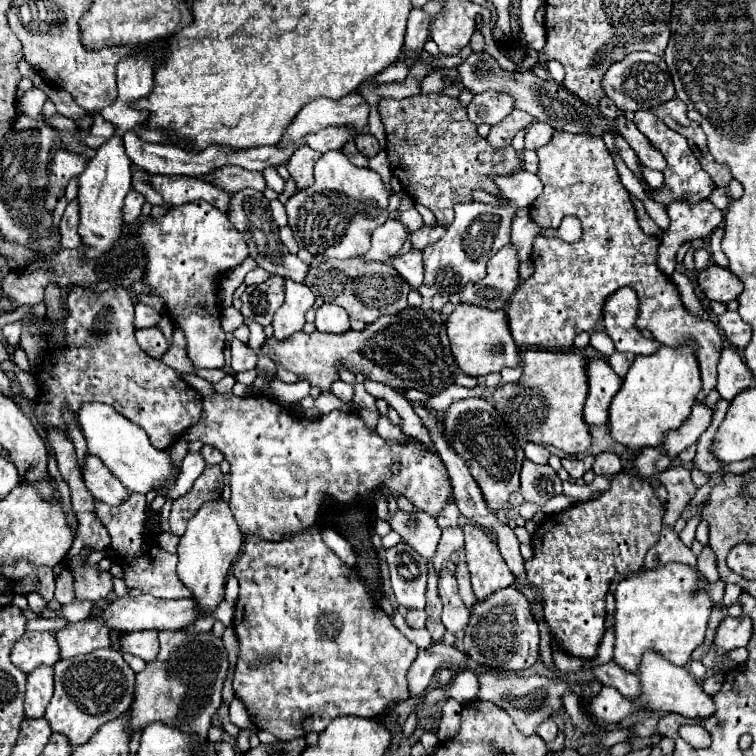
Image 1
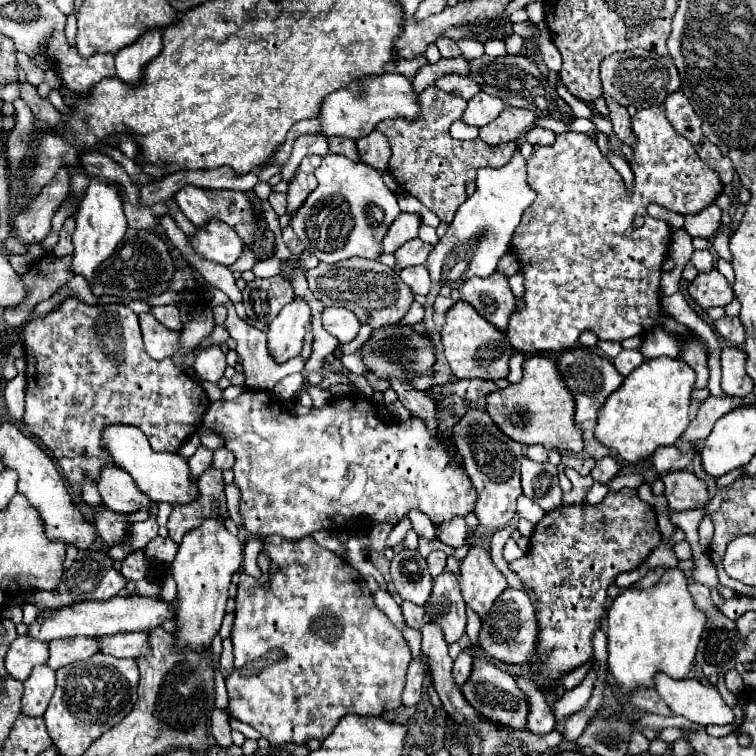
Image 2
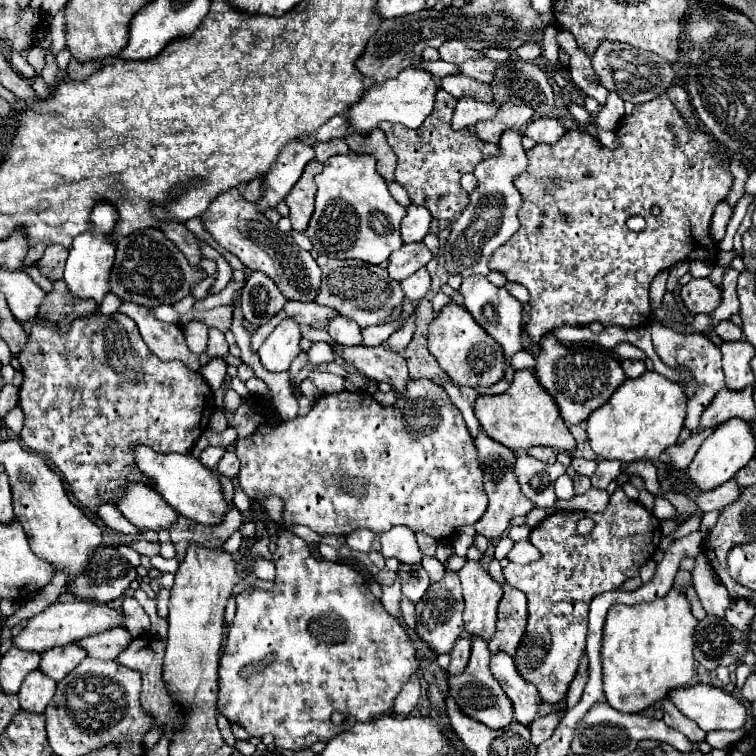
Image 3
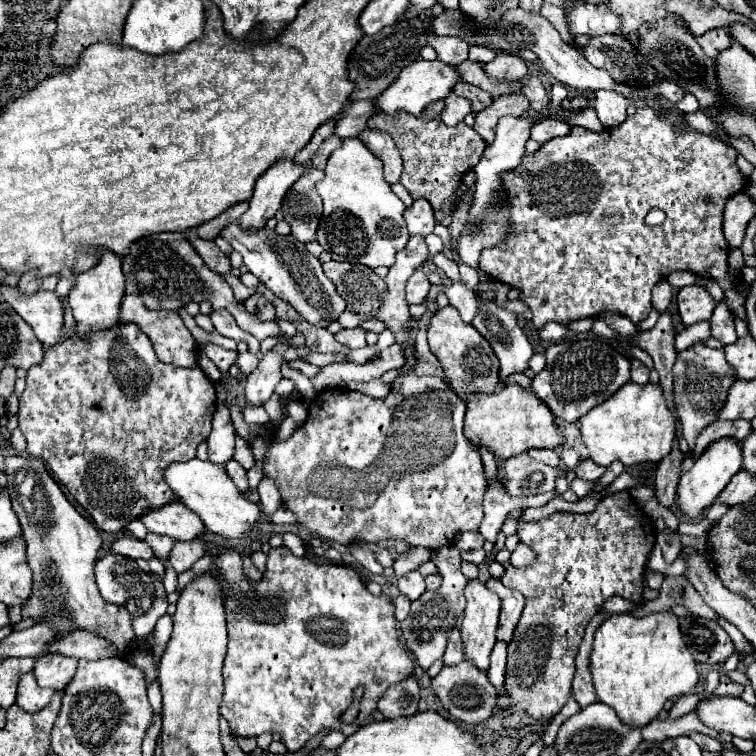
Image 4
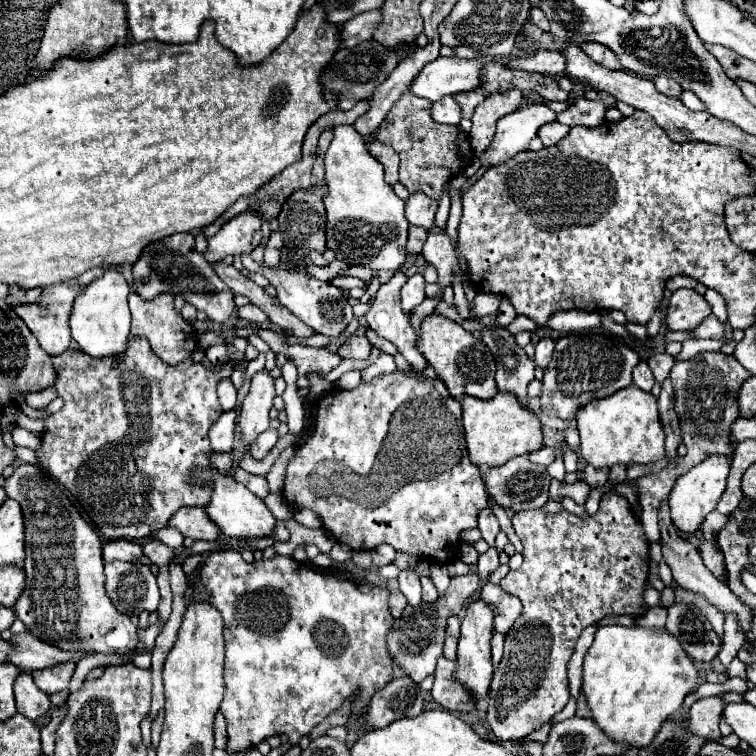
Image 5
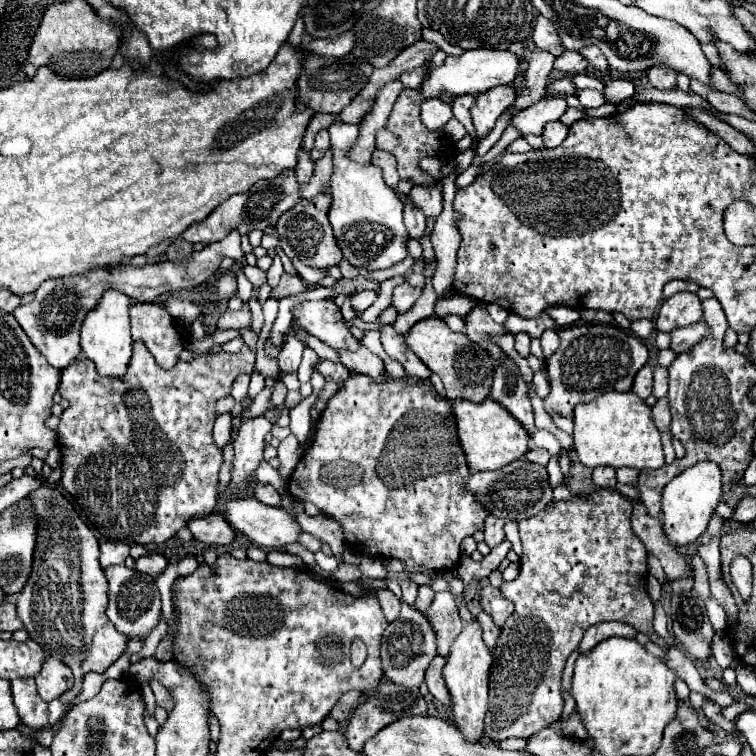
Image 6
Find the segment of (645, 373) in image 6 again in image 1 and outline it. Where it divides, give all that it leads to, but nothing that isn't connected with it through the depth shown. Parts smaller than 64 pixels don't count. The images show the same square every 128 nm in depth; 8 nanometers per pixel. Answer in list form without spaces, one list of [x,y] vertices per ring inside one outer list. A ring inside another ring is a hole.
[[[614,352],[610,358],[608,358],[608,364],[612,366],[612,370],[620,376],[620,378],[624,378],[626,376],[626,370],[630,368],[630,364],[634,362],[634,354],[624,354],[624,352]]]

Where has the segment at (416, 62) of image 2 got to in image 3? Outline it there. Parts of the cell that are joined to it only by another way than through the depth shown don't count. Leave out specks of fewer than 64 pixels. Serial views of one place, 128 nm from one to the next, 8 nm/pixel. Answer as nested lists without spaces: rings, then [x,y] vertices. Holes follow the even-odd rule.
[[[422,60],[420,62],[420,68],[424,68],[426,72],[432,72],[432,76],[436,76],[436,78],[444,78],[444,76],[450,76],[450,74],[458,74],[458,66],[456,64],[448,64],[444,60],[436,60],[436,62]]]

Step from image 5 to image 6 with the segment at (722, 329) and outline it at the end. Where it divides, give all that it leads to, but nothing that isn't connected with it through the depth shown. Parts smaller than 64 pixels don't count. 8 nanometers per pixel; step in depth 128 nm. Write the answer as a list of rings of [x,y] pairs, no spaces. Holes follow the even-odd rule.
[[[704,320],[686,326],[686,328],[678,328],[672,334],[672,344],[670,348],[680,354],[680,352],[688,352],[688,348],[694,348],[700,340],[704,340],[704,336],[708,336],[708,324],[704,324]]]

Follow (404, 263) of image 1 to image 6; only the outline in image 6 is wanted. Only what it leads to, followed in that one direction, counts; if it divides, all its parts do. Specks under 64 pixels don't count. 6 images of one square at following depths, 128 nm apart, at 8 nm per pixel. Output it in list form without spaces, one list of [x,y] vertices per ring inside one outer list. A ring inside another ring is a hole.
[[[400,284],[394,288],[392,306],[398,312],[408,312],[414,306],[414,302],[420,298],[420,294],[422,294],[422,288],[414,288],[410,284]]]

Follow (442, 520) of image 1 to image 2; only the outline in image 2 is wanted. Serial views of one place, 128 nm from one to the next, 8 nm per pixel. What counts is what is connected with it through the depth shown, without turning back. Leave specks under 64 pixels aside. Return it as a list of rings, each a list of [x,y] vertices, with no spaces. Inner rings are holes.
[[[454,516],[454,518],[450,518],[450,520],[436,526],[436,536],[444,544],[448,544],[452,548],[458,548],[466,544],[466,530],[468,530],[468,526],[466,526],[464,518]],[[466,606],[466,614],[468,614],[466,634],[468,634],[468,638],[472,640],[472,644],[476,646],[476,644],[478,644],[476,636],[478,636],[478,632],[480,632],[480,616],[476,616],[476,612],[472,612],[472,608],[468,608],[468,606]]]

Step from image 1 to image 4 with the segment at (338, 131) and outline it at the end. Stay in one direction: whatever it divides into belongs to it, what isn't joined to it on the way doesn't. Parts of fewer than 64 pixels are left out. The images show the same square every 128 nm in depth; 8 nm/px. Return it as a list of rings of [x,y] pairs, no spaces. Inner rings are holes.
[[[280,158],[274,162],[256,182],[254,194],[250,198],[250,208],[240,216],[244,228],[262,228],[268,218],[272,218],[282,206],[282,198],[290,186],[302,176],[304,166],[294,160]]]

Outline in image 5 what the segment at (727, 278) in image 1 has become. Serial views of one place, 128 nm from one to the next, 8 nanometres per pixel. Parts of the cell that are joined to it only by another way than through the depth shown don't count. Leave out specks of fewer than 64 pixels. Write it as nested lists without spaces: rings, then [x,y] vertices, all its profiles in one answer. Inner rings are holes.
[[[680,288],[670,298],[666,324],[670,330],[694,330],[710,312],[704,296],[696,290]]]

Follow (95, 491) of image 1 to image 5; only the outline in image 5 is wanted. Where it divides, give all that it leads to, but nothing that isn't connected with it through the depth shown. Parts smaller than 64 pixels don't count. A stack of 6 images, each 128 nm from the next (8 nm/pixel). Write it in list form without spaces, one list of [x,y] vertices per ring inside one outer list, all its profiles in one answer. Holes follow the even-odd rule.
[[[188,506],[174,512],[172,520],[168,520],[168,528],[176,528],[182,532],[182,536],[190,536],[194,540],[214,540],[220,534],[216,524],[212,524],[212,520],[206,516],[204,508],[198,506]]]

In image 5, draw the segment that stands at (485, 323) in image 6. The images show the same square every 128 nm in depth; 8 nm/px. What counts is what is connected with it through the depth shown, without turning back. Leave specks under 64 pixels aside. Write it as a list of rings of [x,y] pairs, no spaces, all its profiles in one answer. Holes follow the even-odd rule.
[[[478,292],[476,298],[474,298],[474,314],[476,314],[476,318],[496,314],[498,312],[498,304],[500,304],[500,294]]]

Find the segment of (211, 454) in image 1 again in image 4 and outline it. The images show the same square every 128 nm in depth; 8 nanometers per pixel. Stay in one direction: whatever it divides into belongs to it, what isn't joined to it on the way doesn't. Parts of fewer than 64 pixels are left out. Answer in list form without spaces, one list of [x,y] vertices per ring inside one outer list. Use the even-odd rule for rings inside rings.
[[[228,460],[228,464],[224,464],[228,476],[232,478],[232,482],[236,484],[238,490],[248,490],[248,478],[246,478],[246,470],[236,462],[236,460]]]

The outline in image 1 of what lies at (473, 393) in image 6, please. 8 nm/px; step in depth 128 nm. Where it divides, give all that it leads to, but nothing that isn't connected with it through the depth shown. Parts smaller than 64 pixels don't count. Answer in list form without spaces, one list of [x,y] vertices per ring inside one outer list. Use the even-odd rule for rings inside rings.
[[[458,304],[446,320],[446,330],[452,346],[452,354],[460,370],[468,376],[484,378],[490,372],[500,372],[504,366],[516,368],[520,364],[518,346],[512,340],[506,312],[492,312],[474,304]]]

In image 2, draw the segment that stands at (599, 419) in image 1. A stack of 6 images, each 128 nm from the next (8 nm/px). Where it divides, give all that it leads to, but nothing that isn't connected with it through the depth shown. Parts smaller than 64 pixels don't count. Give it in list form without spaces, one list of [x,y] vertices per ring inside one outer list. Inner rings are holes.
[[[574,346],[568,352],[564,352],[558,358],[558,364],[560,364],[560,372],[562,372],[568,388],[576,396],[576,416],[574,418],[576,418],[578,424],[582,424],[586,420],[596,420],[602,404],[606,402],[606,398],[614,390],[618,390],[618,386],[624,380],[624,376],[616,372],[610,358],[606,358],[602,352],[586,350],[586,348],[580,348],[580,346]]]

